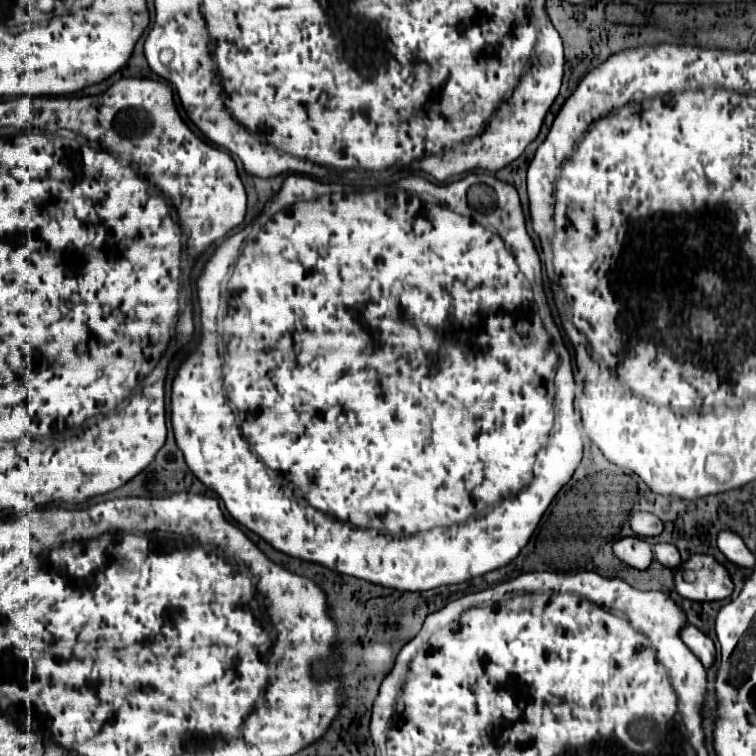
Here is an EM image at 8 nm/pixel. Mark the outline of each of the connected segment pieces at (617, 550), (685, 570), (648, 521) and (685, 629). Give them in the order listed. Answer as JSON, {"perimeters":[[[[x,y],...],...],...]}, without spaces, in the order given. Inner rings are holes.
{"perimeters":[[[[622,538],[622,540],[616,540],[614,544],[612,544],[612,554],[620,560],[620,562],[624,562],[624,564],[628,564],[628,566],[632,566],[632,568],[638,568],[638,570],[642,570],[642,568],[648,568],[650,566],[650,562],[654,560],[654,556],[652,556],[652,546],[648,544],[648,542],[644,542],[644,540],[640,540],[640,538]]],[[[690,556],[674,576],[676,592],[696,602],[728,598],[734,590],[726,568],[712,556]]],[[[634,512],[630,516],[630,528],[640,538],[658,536],[662,532],[662,522],[654,514],[650,514],[650,512]]],[[[684,624],[684,626],[682,626],[682,632],[680,632],[680,638],[682,638],[682,642],[698,656],[698,660],[700,660],[706,668],[712,666],[714,654],[716,654],[714,642],[712,642],[702,630],[698,630],[698,628],[692,626],[692,624]]]]}

